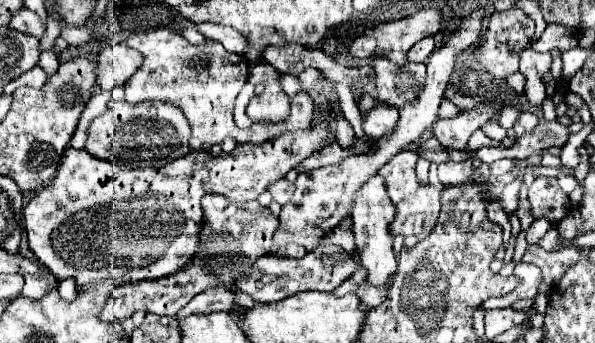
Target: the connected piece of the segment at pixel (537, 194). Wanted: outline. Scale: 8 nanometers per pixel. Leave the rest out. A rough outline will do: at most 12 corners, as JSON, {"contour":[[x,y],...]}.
{"contour":[[540,176],[528,190],[534,218],[566,216],[568,196],[556,178]]}

